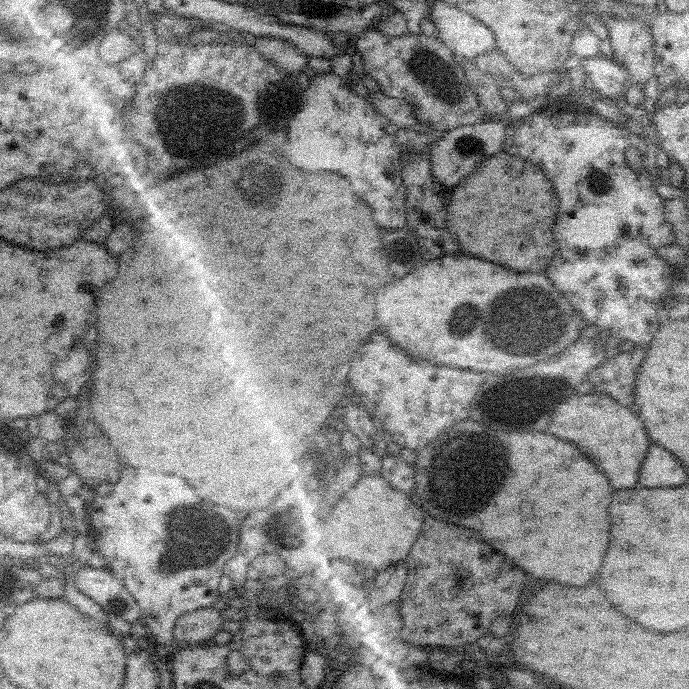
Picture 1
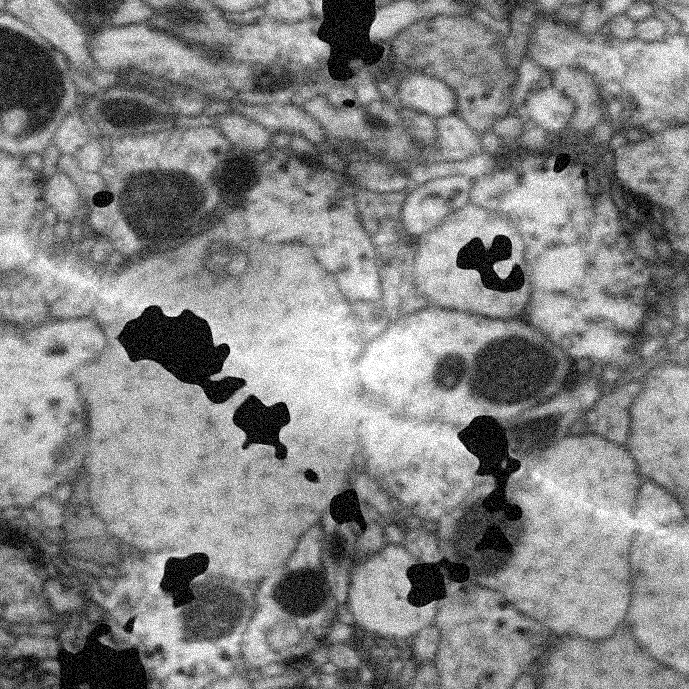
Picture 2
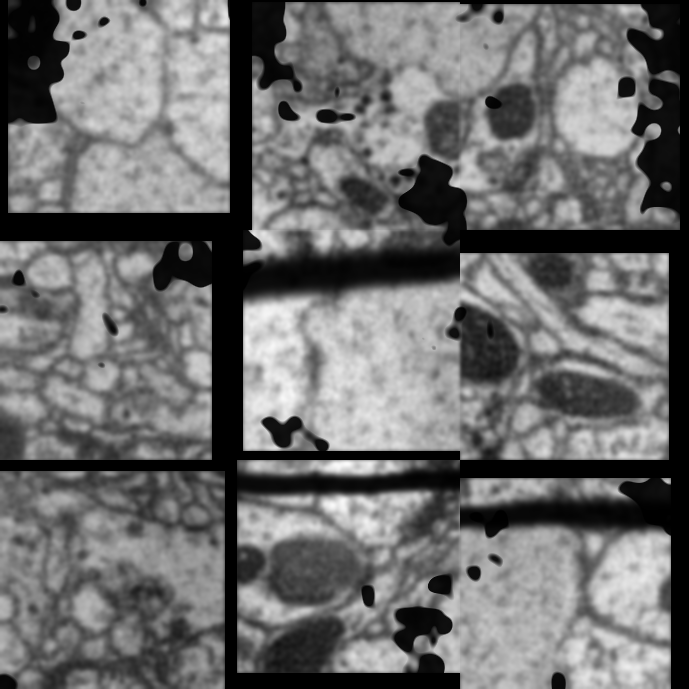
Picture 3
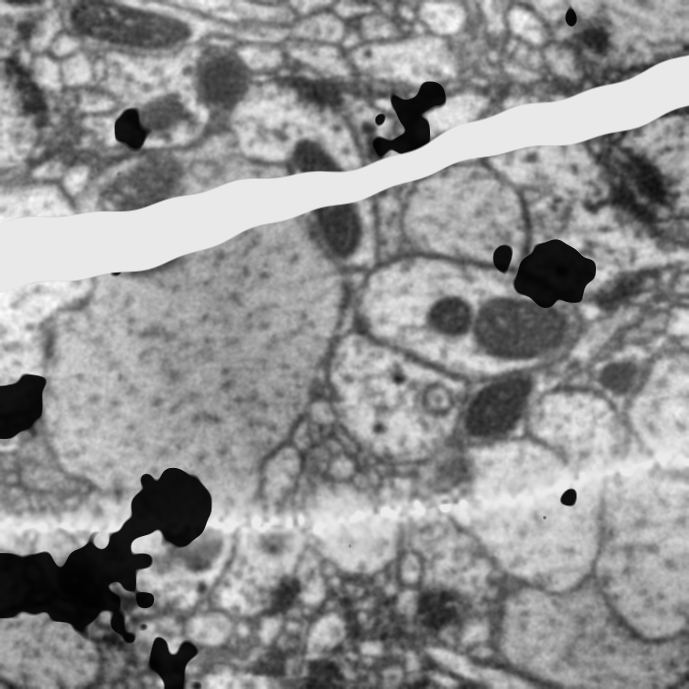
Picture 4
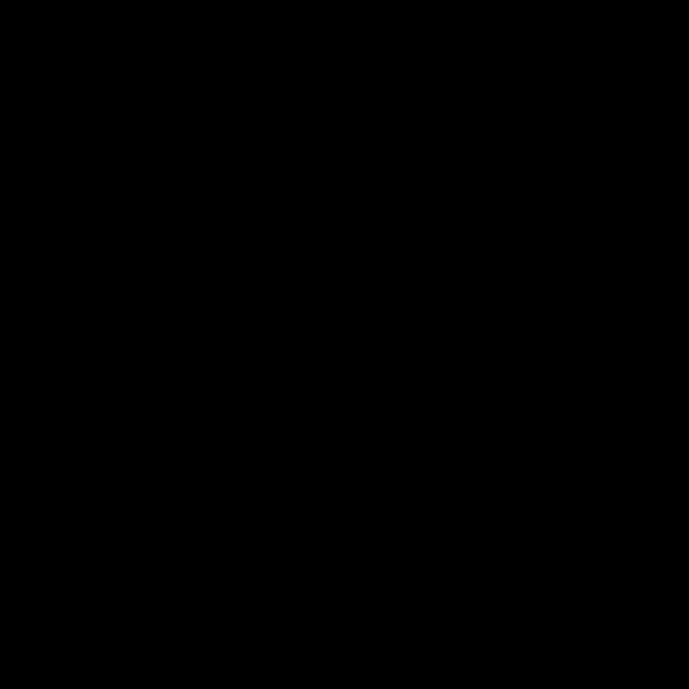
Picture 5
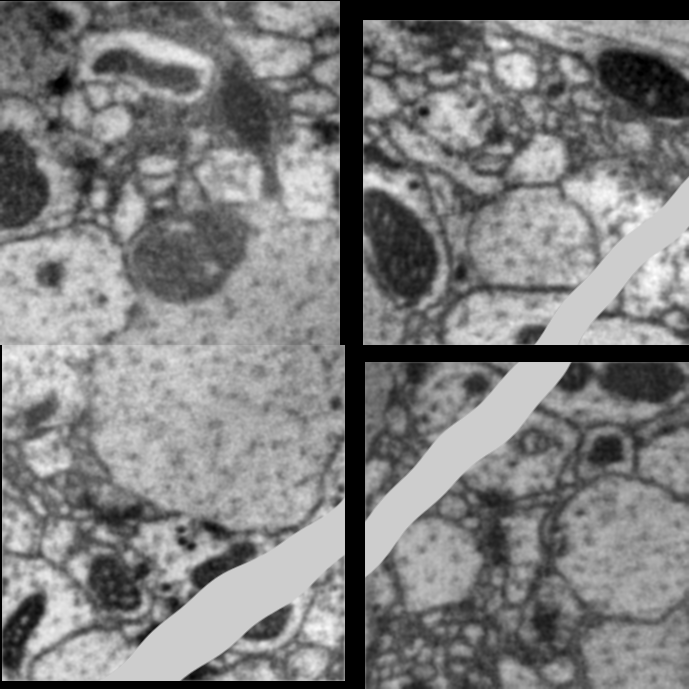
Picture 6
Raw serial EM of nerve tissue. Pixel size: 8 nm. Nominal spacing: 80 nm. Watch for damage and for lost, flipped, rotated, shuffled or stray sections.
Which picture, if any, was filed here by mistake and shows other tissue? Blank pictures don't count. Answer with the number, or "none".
none

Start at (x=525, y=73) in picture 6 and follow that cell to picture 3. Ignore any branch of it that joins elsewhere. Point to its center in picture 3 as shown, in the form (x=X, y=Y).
(x=202, y=370)

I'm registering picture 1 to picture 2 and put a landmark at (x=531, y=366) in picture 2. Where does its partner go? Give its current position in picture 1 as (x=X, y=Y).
(x=552, y=320)

